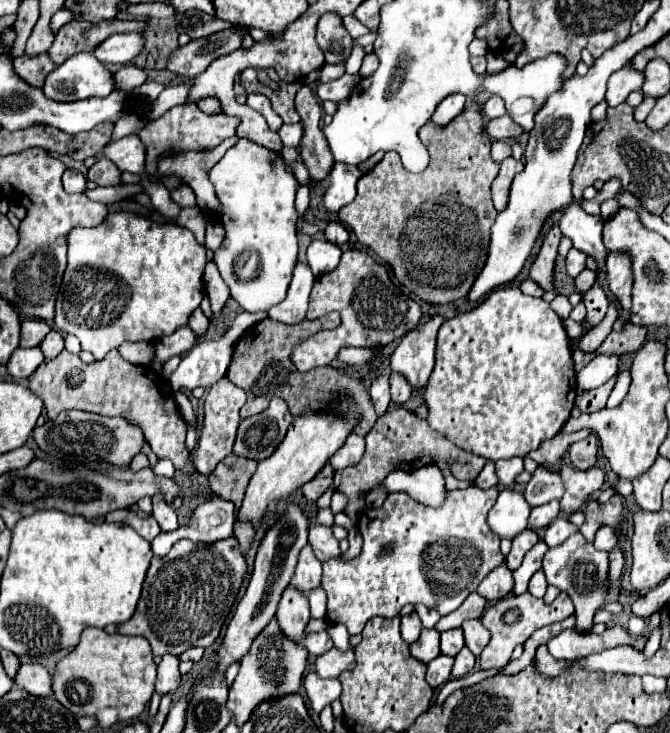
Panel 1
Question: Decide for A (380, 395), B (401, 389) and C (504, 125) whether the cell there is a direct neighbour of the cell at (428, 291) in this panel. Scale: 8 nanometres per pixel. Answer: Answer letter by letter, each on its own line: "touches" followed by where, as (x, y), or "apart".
A: apart
B: apart
C: touches (487, 134)

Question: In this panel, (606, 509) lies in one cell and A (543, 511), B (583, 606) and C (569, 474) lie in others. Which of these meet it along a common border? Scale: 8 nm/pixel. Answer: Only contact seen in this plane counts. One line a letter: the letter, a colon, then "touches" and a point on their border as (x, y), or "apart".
A: apart
B: touches (585, 537)
C: touches (587, 500)

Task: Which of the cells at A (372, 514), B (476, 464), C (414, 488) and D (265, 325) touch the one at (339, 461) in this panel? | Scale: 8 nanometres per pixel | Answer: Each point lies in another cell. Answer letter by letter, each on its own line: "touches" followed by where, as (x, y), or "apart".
A: apart
B: touches (360, 458)
C: apart
D: touches (358, 434)

